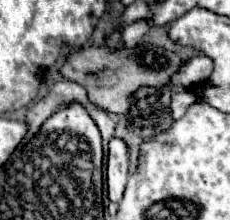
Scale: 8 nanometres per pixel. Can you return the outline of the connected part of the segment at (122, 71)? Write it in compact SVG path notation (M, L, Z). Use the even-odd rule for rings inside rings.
M140 44L140 46L132 48L132 50L126 48L126 46L122 46L120 50L110 50L110 48L106 48L106 46L100 46L100 48L98 48L98 46L90 46L90 48L80 48L78 52L76 52L76 50L70 50L70 54L66 56L64 66L60 68L60 74L66 76L66 78L70 78L70 80L74 80L74 82L78 82L80 86L84 86L84 88L88 90L90 100L92 100L96 106L100 106L100 108L104 108L104 110L108 110L108 112L114 112L114 114L130 114L130 112L132 112L132 94L134 94L138 88L150 86L150 88L156 90L152 96L142 98L142 110L148 110L150 106L156 106L162 88L164 88L166 84L170 84L172 76L180 70L182 64L184 64L184 60L182 60L178 54L174 54L174 52L170 52L170 50L164 50L164 48L158 48L158 46Z

